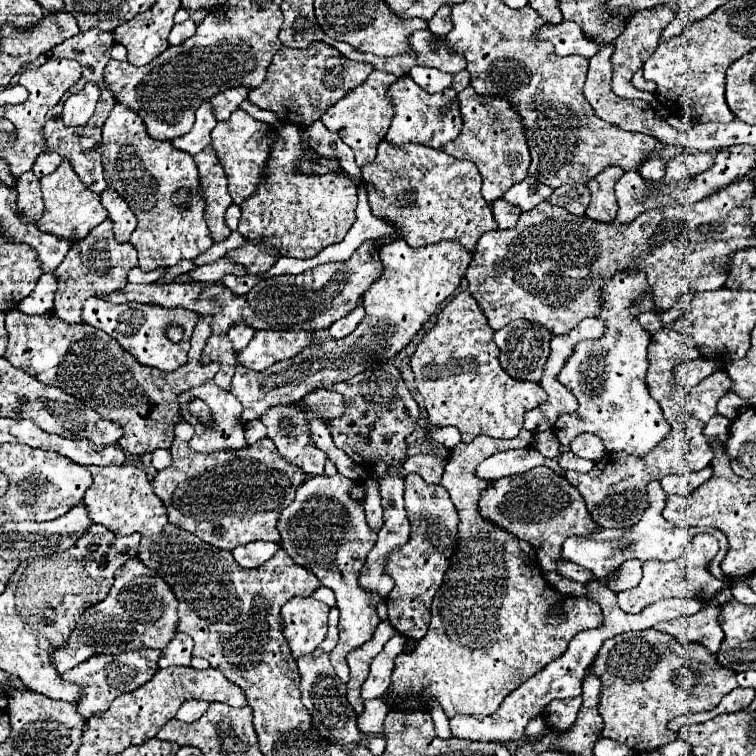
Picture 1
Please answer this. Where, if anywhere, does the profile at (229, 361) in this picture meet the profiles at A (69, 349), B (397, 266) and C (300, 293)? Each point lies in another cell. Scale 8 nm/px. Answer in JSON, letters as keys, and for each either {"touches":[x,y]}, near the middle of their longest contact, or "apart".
{"A":{"touches":[204,345]},"B":{"touches":[232,376]},"C":{"touches":[219,334]}}

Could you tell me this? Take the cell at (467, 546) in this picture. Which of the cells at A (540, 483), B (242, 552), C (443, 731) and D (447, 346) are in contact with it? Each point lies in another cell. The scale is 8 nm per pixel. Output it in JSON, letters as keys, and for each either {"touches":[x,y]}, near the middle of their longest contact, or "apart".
{"A":{"touches":[493,520]},"B":"apart","C":{"touches":[440,708]},"D":{"touches":[491,436]}}

